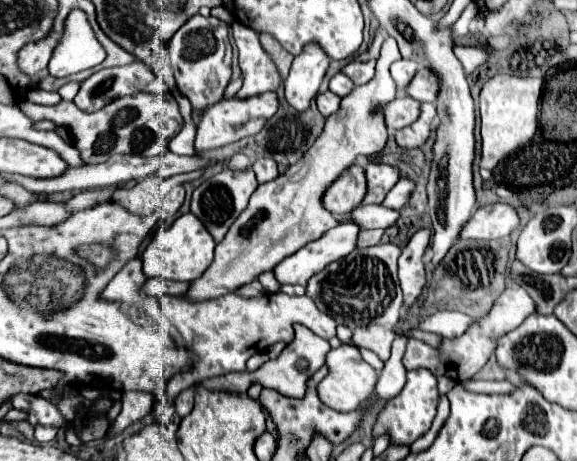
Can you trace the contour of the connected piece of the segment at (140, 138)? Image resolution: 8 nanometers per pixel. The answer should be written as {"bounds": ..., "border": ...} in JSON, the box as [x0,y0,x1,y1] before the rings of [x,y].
{"bounds":[16,93,184,165],"border":[[[136,93],[134,97],[120,97],[94,113],[82,113],[72,101],[62,101],[56,107],[44,107],[30,103],[24,97],[18,101],[16,107],[22,113],[26,113],[32,121],[48,119],[56,125],[64,125],[66,129],[70,129],[74,135],[74,147],[78,149],[80,141],[80,157],[88,165],[104,163],[116,153],[134,153],[142,157],[162,155],[168,151],[170,139],[178,135],[184,125],[182,115],[178,111],[178,103],[170,93],[166,95]]]}

